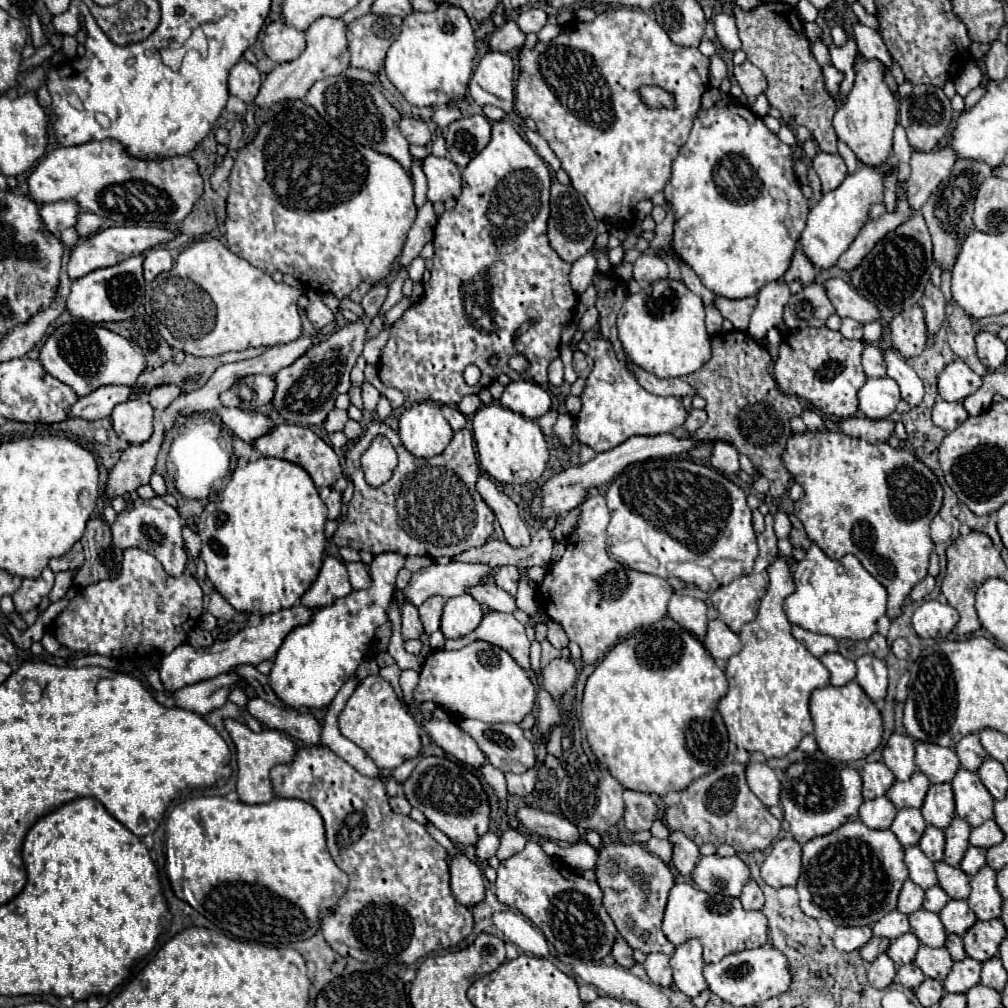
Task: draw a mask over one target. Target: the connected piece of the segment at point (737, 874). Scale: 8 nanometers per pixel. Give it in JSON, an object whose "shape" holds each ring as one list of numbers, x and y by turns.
{"shape":[[702,856,692,872,692,882,696,888,722,896,740,896,740,890,748,878,750,870,738,856]]}

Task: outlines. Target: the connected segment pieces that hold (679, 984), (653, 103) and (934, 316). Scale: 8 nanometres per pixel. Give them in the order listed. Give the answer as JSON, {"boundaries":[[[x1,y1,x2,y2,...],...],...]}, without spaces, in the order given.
{"boundaries":[[[688,940,676,948,670,956,670,968,674,974,674,986,686,996,694,998,706,988,706,980,702,976,702,946,696,940]],[[642,86,640,98,648,108,674,108,674,94,660,86]],[[932,280,928,282,924,296,920,298,920,306,924,308,924,318,926,318,926,326,928,326,928,334,934,336,934,332,938,332,938,328,942,326,946,314,944,314,944,294,938,286,932,284]]]}

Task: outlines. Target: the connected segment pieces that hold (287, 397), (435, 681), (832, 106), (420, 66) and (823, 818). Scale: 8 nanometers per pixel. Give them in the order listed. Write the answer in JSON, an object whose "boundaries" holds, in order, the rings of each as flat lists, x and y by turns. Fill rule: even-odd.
{"boundaries":[[[386,282,374,284,372,290,362,298,364,316,360,316,356,322,350,322,338,328,332,336,324,338,320,344,312,346,306,354,302,354,294,364,274,374,276,394,272,398,272,406,284,422,298,424,298,426,314,426,326,420,328,412,334,406,336,394,348,392,350,388,350,370,354,368,356,358,362,354,368,326,372,318,378,314,382,302,386,300,386,294,388,294]],[[478,640,462,650,434,650,426,656,414,698,418,702,430,700,458,718,476,718,488,724,520,724,522,718,532,712,536,688,526,670,522,670,506,650]],[[778,2,778,4,760,4,750,12,742,12,736,6,734,14,742,40,742,50,746,52,748,60,756,64,768,78,768,88,764,94,768,96,770,106,780,110,782,120,790,128,798,126,810,128,820,150,836,154,838,138,832,128,832,116,838,110,838,106,824,90,820,66,810,54,810,42,804,34,802,20,798,18,796,8]],[[440,4,436,12,412,12,404,18,402,32,386,54,384,72,410,104,442,106,464,96,474,54,476,36,464,10]],[[806,756,780,774,780,784,780,804,784,808,784,820,788,822,788,834,798,844,830,834,848,820,858,820,858,808,864,802,862,780,852,766,830,764]]]}

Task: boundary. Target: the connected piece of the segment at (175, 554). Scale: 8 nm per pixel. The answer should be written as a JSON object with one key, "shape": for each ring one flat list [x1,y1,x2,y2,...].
{"shape":[[154,496,150,500,134,500,132,506,128,506,124,512,120,512,112,526,114,544,122,550,126,548,140,548,152,554,166,570,168,576,182,576,186,566,186,552,182,542,182,524,176,508,168,506,160,496]]}

